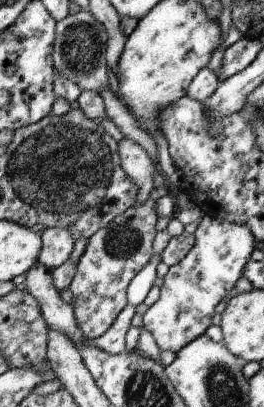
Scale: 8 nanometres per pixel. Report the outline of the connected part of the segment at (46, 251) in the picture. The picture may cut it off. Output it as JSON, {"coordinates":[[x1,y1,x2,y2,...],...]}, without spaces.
{"coordinates":[[49,228,41,232,40,235,42,240,38,256,40,264,53,270,68,261,75,242,70,231,64,228]]}

